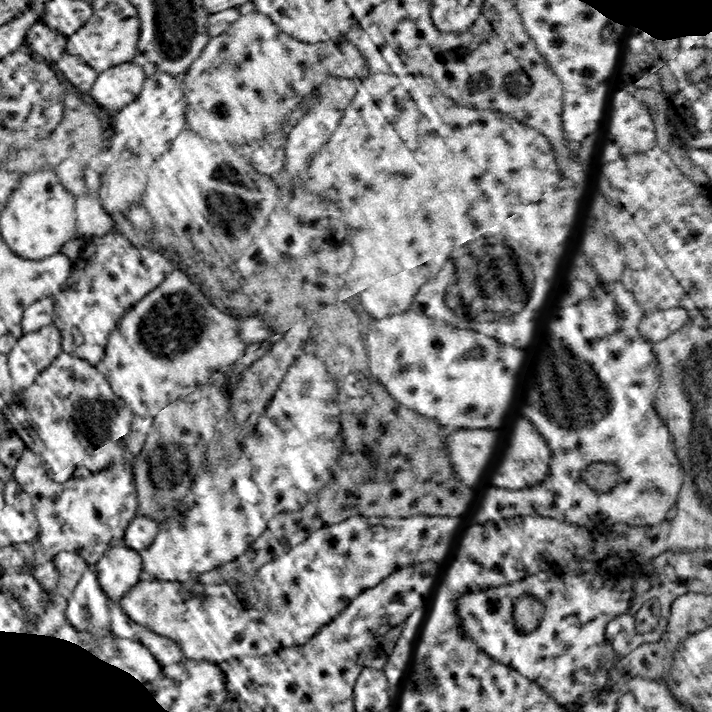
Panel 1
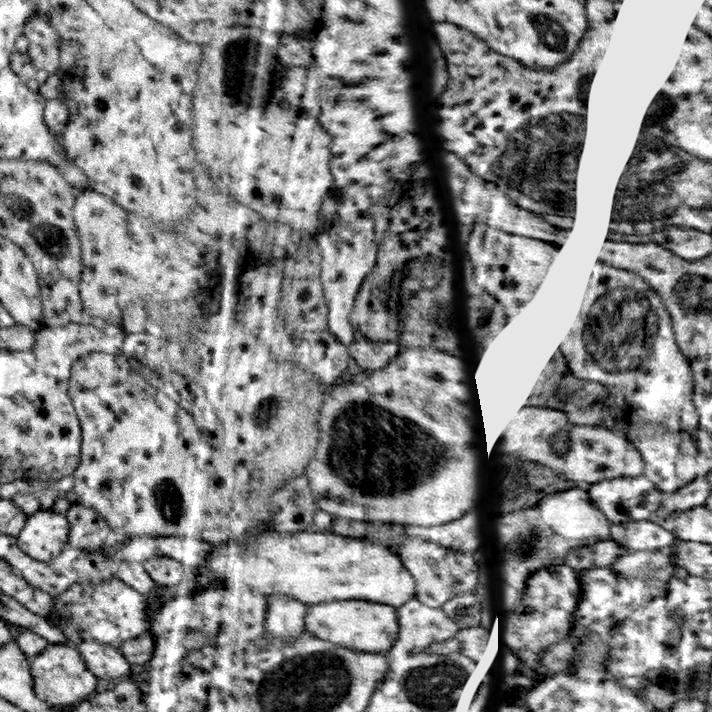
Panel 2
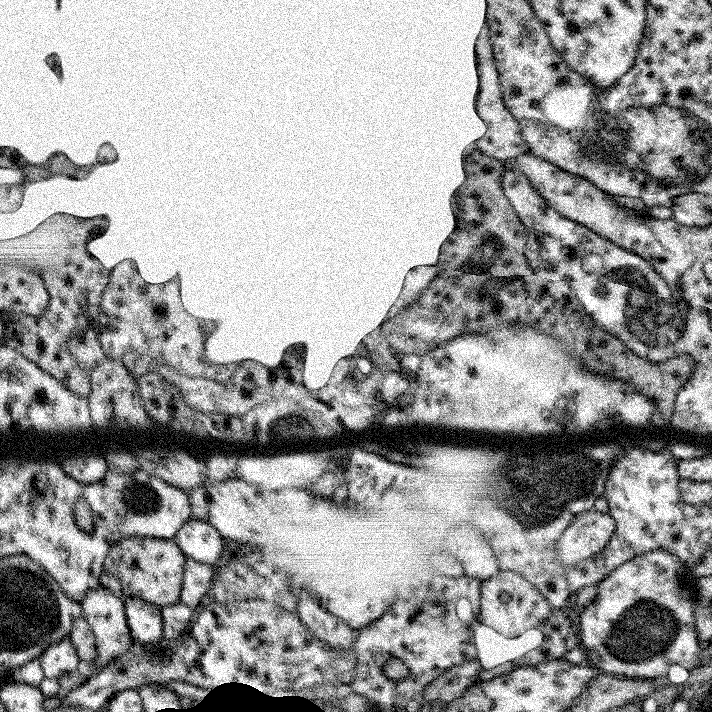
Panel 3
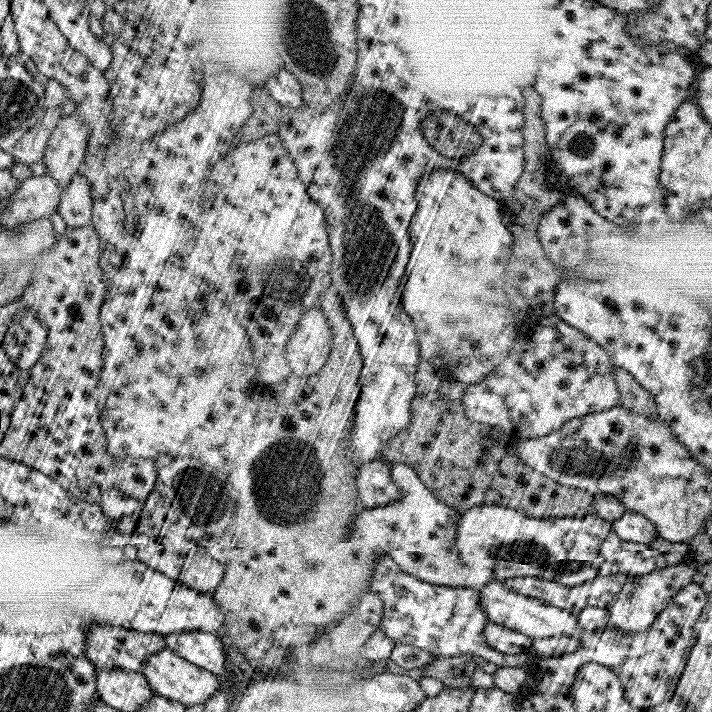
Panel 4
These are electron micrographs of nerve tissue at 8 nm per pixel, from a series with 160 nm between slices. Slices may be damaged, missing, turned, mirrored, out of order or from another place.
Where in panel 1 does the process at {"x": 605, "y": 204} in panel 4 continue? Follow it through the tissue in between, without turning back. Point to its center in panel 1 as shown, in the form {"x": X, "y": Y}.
{"x": 567, "y": 658}

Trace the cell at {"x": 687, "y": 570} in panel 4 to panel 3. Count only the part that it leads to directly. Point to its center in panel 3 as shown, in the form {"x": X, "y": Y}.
{"x": 588, "y": 535}

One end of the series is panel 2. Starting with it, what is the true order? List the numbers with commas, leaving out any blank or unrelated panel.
2, 3, 1, 4

